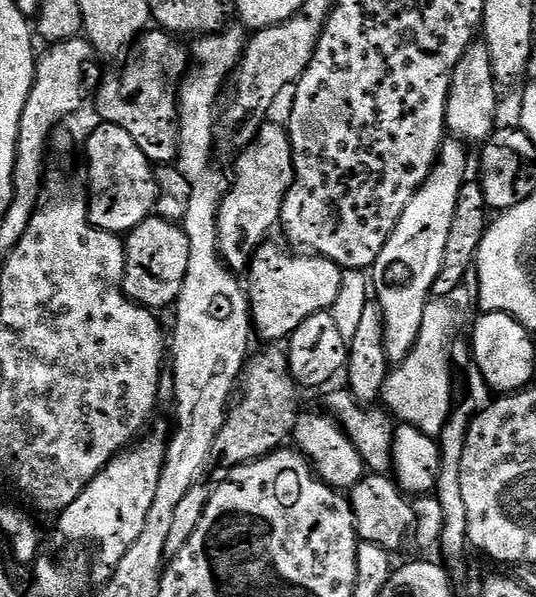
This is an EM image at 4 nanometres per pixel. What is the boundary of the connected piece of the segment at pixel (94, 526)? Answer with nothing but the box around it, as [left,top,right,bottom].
[57,421,168,572]

